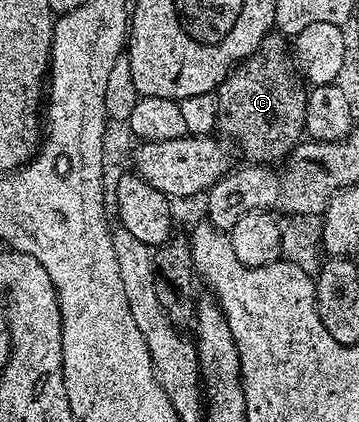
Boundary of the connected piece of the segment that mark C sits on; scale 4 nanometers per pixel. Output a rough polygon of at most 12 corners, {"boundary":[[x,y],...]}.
{"boundary":[[276,30],[215,93],[216,127],[273,165],[305,139],[309,89]]}

